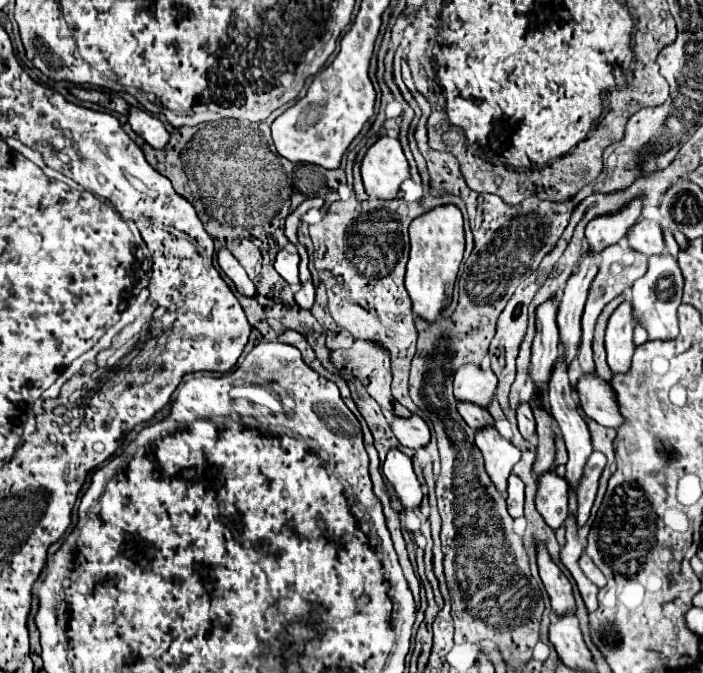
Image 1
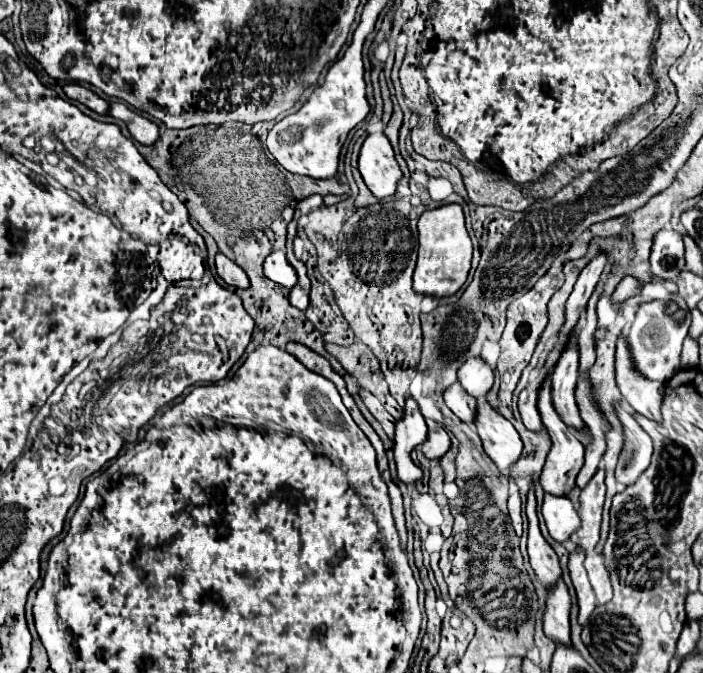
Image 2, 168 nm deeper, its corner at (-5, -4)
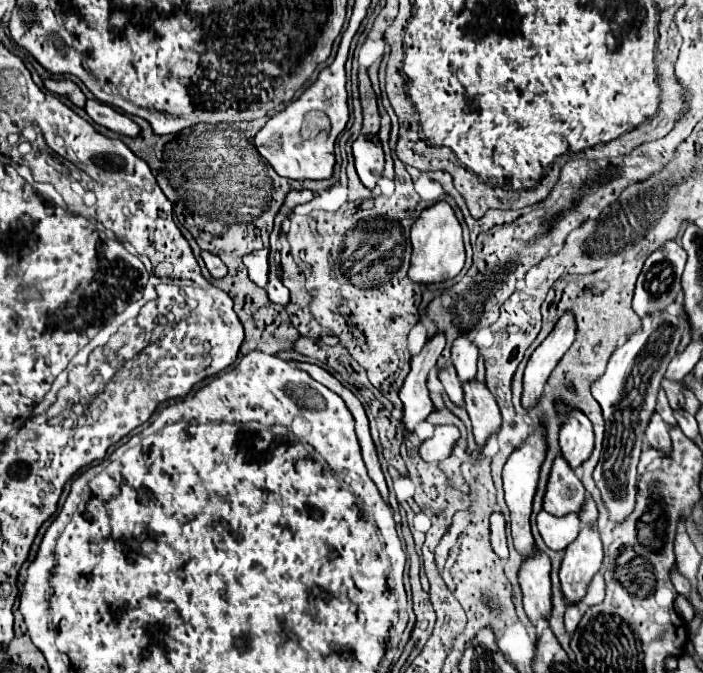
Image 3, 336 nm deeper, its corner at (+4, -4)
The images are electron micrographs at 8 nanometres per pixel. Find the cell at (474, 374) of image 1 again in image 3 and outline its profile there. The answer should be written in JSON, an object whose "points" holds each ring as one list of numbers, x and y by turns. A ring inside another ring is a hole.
{"points":[[459,336,453,342,451,360,453,360,453,366,455,366,455,370,463,382,469,382,475,378,477,358,479,358,479,350,471,340,467,340,465,336]]}

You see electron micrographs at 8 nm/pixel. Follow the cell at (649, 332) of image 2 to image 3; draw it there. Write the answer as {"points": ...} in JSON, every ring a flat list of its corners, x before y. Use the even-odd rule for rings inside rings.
{"points":[[661,314,655,316,653,326,659,328,643,328,641,332,633,334,623,346,619,346,613,352,605,374,591,388,605,416,603,454,593,470,593,480,601,490,601,498,609,510,609,520,613,524,625,522,631,510,635,508,637,462,641,454,643,434,647,422,651,420,651,414,655,414,657,394,661,390,661,380,665,376,667,364,675,356,681,340,679,318]]}

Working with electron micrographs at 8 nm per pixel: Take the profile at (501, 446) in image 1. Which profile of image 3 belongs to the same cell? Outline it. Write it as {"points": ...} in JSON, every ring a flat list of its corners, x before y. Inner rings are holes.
{"points":[[477,378,471,382,463,382,463,390,465,390,465,406,473,422,475,440,479,446,485,446,487,438,501,426,499,404,495,402,491,390,487,390,487,384,479,382]]}

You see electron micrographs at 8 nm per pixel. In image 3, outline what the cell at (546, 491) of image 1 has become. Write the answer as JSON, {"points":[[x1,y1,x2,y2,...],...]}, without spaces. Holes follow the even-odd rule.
{"points":[[541,510,537,516,537,528,539,528,545,544,551,550,561,552,577,538,577,534,581,530,581,522,575,514,557,518,557,516,551,516,545,510]]}

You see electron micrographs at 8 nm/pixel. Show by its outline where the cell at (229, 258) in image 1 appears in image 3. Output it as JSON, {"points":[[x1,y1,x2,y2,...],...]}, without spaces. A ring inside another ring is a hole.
{"points":[[203,250,203,252,201,252,201,258,203,258,203,262,205,262,205,266,207,266,207,270,211,272,213,278,223,278,223,276,227,274,227,266,221,262,219,256]]}

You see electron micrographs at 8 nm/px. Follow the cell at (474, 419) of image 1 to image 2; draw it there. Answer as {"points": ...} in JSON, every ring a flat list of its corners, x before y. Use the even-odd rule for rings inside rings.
{"points":[[458,382,452,384,452,386,444,392,444,402,446,402,446,406,448,406,462,422,468,422,470,426,474,424,476,400,474,400,470,394,466,394]]}

